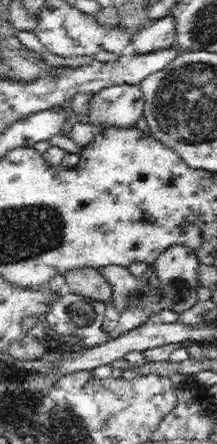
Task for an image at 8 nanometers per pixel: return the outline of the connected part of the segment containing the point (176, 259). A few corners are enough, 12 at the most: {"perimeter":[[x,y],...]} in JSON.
{"perimeter":[[187,242],[153,262],[163,308],[183,313],[197,298],[199,258]]}

